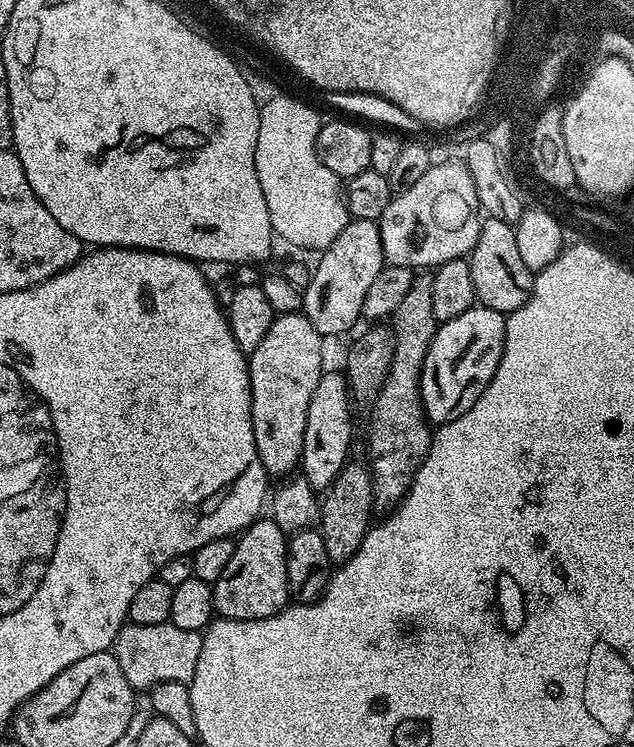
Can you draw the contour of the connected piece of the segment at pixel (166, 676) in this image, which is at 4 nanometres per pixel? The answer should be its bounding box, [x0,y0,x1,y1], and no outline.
[114,622,202,690]

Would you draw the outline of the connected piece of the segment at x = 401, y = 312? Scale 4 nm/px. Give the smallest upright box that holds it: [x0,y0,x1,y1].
[368,274,438,510]

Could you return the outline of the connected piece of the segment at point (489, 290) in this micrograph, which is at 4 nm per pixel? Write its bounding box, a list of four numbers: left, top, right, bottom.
[467,216,534,314]

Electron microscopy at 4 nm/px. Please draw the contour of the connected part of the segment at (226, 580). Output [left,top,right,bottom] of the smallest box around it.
[212,518,289,620]

